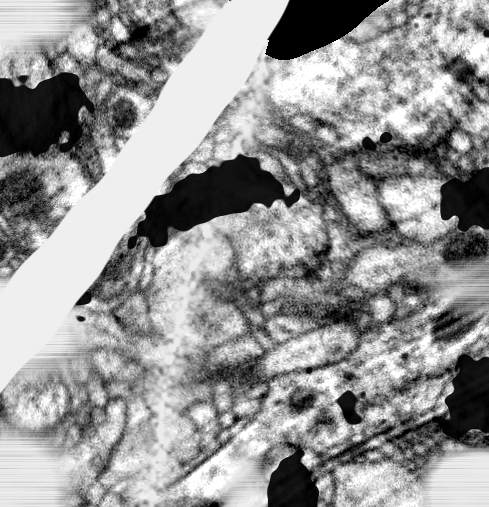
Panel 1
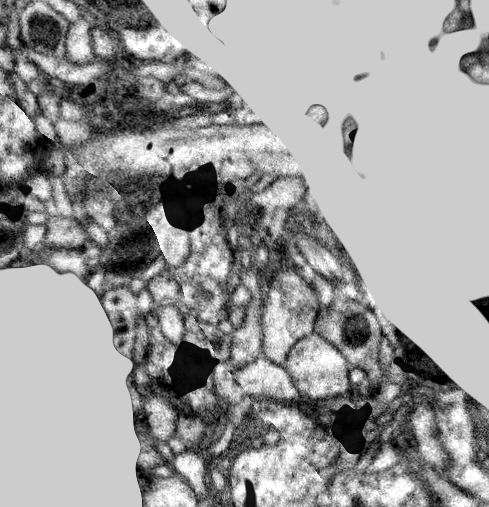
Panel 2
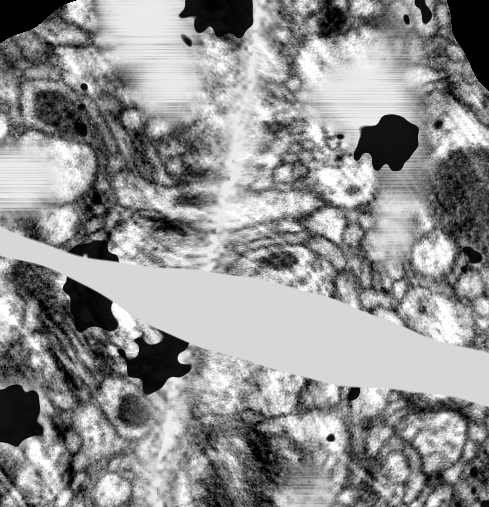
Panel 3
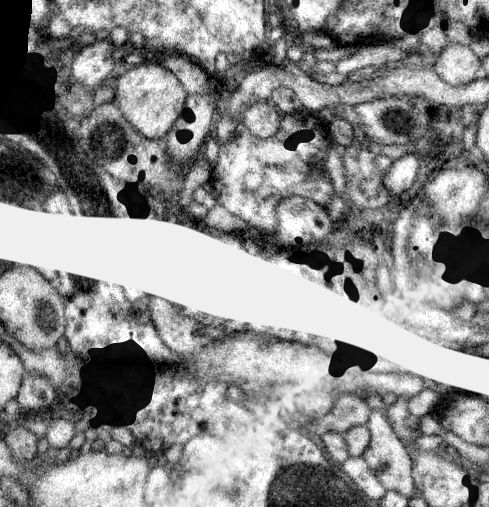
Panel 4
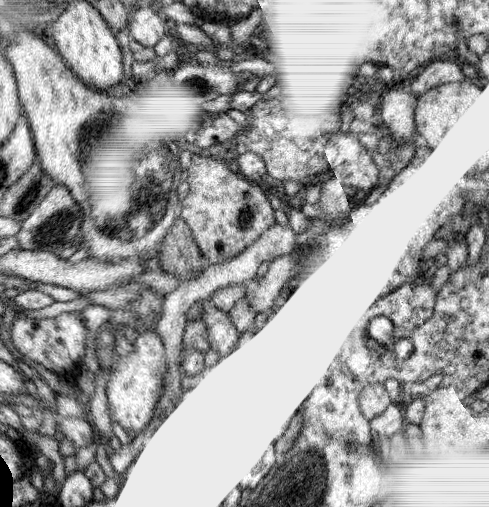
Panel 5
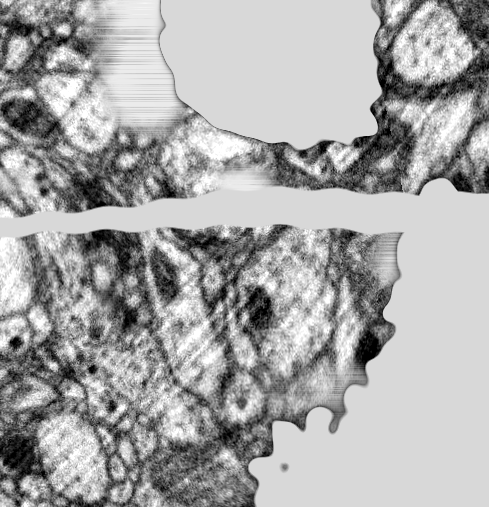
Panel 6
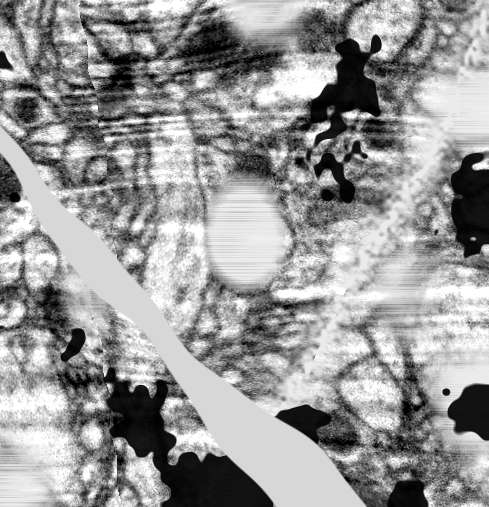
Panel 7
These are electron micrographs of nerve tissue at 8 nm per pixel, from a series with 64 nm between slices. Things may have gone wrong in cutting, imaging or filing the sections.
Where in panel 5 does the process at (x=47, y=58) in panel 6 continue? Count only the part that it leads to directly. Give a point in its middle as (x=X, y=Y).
(x=430, y=76)

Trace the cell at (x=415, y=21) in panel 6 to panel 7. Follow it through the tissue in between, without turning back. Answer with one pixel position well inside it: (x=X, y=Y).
(x=378, y=29)

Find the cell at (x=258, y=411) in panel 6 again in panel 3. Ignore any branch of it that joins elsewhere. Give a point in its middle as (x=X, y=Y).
(x=330, y=221)

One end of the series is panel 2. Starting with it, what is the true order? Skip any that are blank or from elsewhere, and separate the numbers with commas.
2, 7, 4, 1, 5, 3, 6

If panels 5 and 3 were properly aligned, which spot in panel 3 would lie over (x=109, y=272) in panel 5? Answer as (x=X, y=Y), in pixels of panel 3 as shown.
(x=346, y=451)

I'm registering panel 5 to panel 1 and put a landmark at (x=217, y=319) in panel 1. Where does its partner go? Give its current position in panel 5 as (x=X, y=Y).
(x=259, y=216)

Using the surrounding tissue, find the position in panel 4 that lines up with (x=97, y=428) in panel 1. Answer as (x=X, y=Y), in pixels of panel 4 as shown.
(x=420, y=434)

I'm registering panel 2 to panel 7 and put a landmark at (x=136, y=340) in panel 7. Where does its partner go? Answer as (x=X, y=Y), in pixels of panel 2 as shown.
(x=245, y=147)

